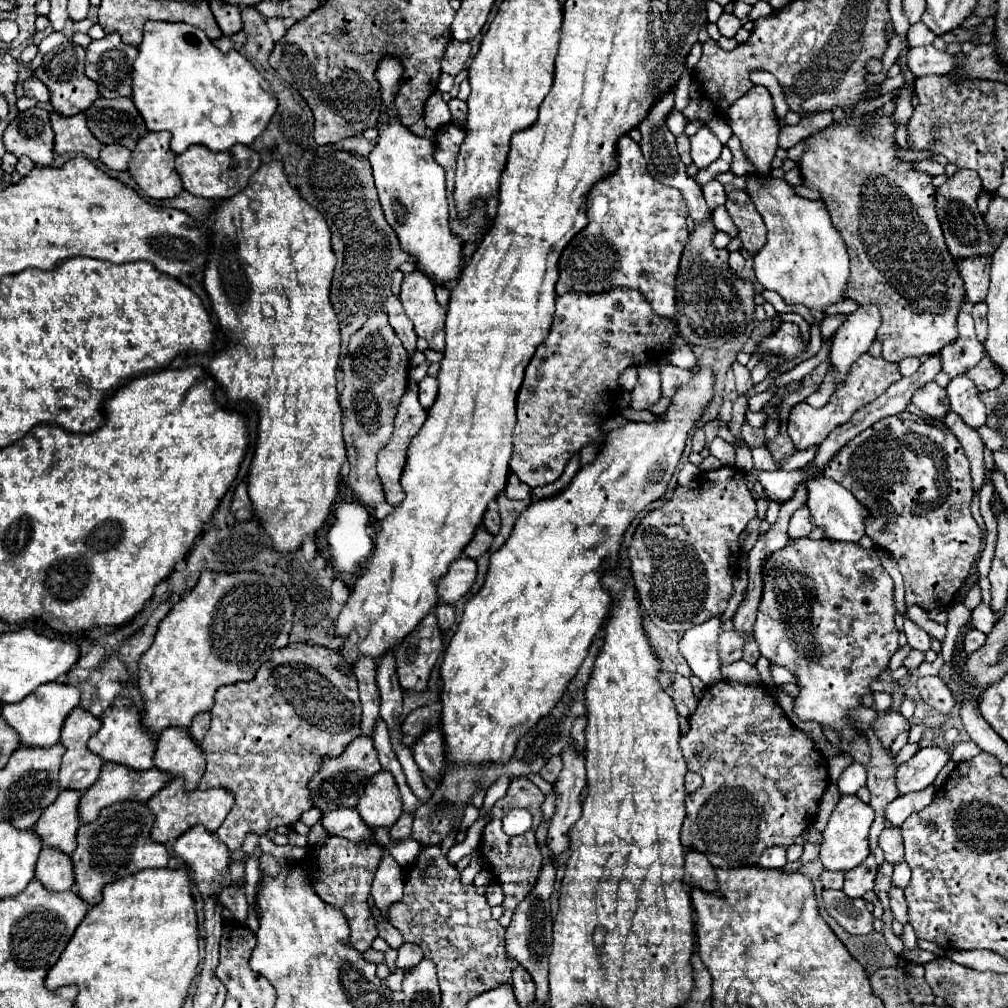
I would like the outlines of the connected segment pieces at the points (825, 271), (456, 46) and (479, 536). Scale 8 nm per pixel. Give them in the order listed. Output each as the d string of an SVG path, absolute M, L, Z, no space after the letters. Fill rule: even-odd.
M746 174L746 192L750 194L752 202L756 204L756 210L764 218L766 224L766 244L762 250L754 256L754 272L756 280L766 288L778 292L788 304L802 304L806 308L824 310L826 306L834 302L844 300L844 286L848 280L848 252L844 246L844 240L834 230L830 222L830 214L824 208L820 200L808 200L796 194L796 190L782 178L772 176L756 176Z
M452 40L446 48L444 58L442 58L442 72L450 74L450 76L458 76L468 58L470 58L470 44Z
M478 526L474 532L474 538L464 548L464 556L476 560L478 556L482 556L490 548L490 544L492 544L492 534L488 534L488 530L484 526Z

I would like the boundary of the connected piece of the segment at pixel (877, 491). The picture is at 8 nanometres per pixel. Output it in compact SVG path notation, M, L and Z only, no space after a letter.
M900 412L894 414L892 418L884 418L880 422L876 422L876 426L870 426L868 430L860 432L856 438L852 438L852 442L848 442L848 446L840 448L840 454L836 454L836 458L832 458L832 462L828 462L828 466L824 466L824 476L840 482L842 486L846 486L870 512L870 518L866 520L866 536L872 538L874 546L880 550L886 550L892 554L892 558L898 562L900 574L904 578L904 588L906 588L906 606L920 606L924 610L946 610L956 592L964 586L964 582L970 576L972 564L978 560L980 552L982 552L982 534L978 530L976 520L970 514L970 504L972 504L972 478L970 478L970 468L968 468L968 458L960 446L960 442L956 440L956 436L944 426L944 424L930 424L910 412Z

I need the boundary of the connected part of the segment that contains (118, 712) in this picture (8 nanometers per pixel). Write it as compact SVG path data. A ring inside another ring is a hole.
M116 698L112 706L102 714L102 728L92 736L88 748L102 756L106 762L124 764L132 770L148 770L152 768L154 758L154 734L146 732L140 724L140 710L128 698Z

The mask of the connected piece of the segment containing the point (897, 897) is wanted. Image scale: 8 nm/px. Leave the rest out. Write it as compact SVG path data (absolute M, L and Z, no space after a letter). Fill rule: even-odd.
M890 886L888 896L890 896L890 908L892 908L894 918L896 918L900 924L906 924L906 922L908 922L908 906L906 906L902 888L898 888L898 886Z

